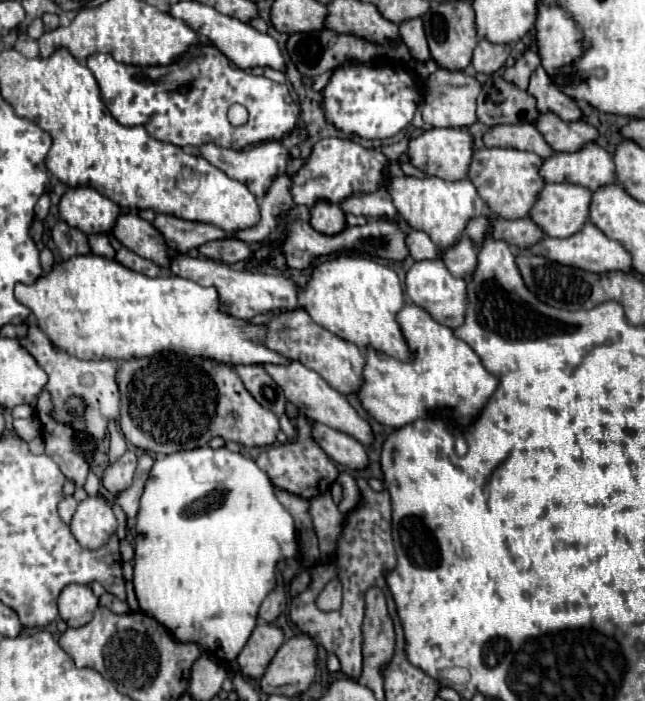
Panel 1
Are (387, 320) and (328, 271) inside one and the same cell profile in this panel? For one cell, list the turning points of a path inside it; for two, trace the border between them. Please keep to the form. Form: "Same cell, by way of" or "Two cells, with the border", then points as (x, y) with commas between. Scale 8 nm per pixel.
Same cell, by way of (383, 315), (362, 298)

